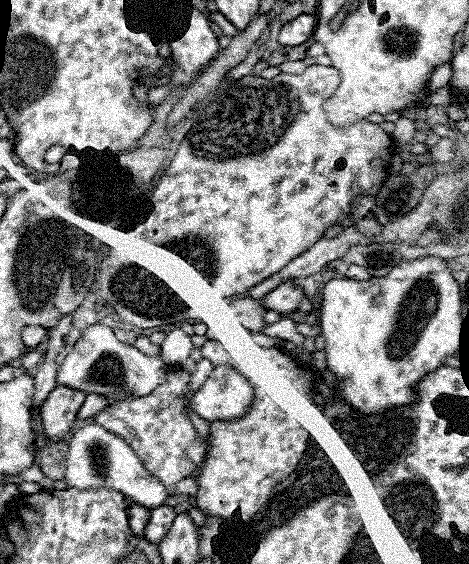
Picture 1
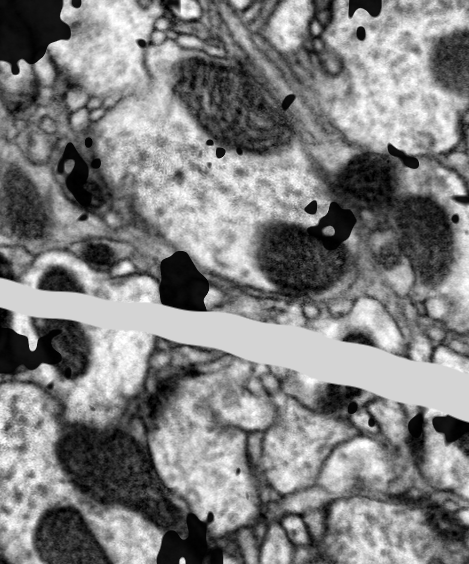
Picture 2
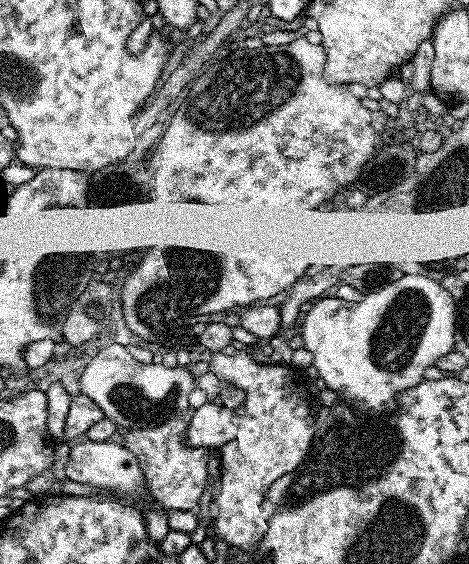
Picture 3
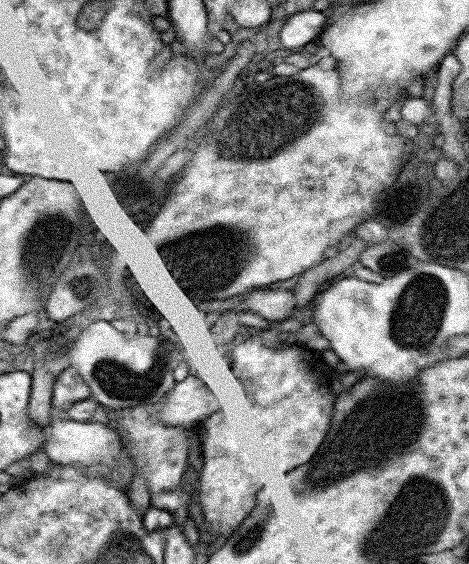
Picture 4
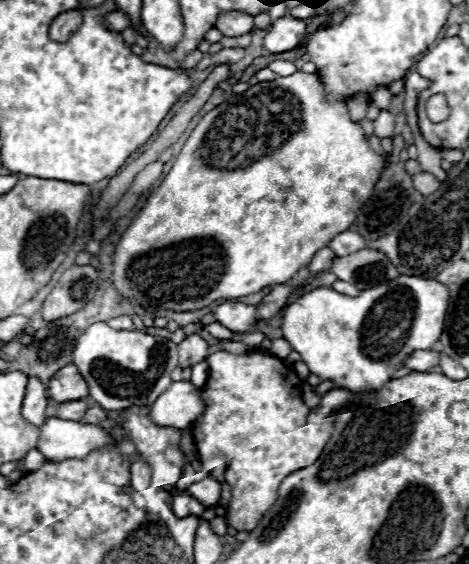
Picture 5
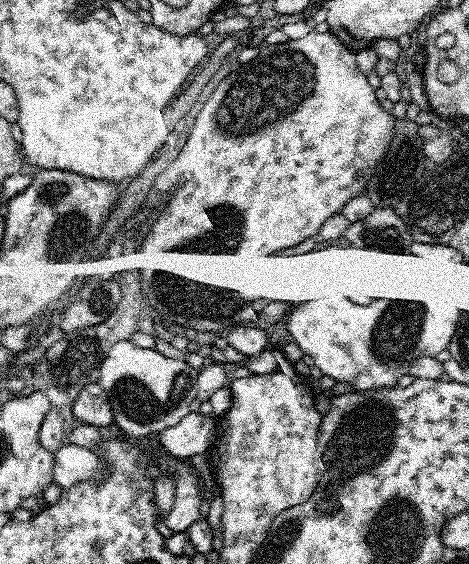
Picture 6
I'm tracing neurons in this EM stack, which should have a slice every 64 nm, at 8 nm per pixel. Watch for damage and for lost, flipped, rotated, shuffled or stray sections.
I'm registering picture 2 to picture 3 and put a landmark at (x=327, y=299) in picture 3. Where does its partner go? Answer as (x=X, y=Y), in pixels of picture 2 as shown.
(x=143, y=274)

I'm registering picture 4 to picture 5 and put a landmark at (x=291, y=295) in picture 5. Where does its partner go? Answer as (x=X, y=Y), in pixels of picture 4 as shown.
(x=321, y=282)

